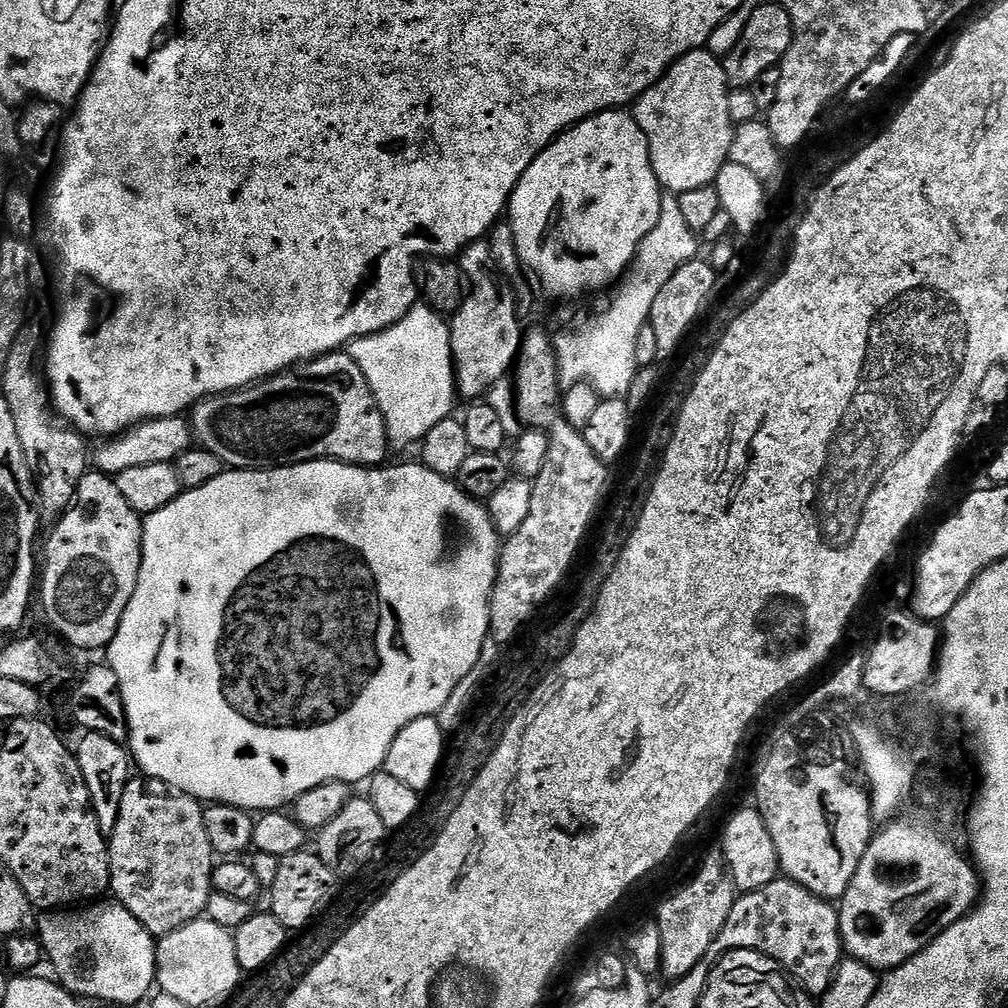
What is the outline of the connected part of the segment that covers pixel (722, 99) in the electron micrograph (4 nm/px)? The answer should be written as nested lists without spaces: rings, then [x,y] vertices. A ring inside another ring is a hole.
[[[707,50],[687,52],[665,72],[663,78],[652,88],[647,88],[634,101],[634,115],[650,150],[650,162],[661,189],[672,194],[686,190],[707,188],[716,179],[722,166],[729,161],[730,146],[736,129],[730,118],[728,94],[730,85],[724,73],[723,63]]]

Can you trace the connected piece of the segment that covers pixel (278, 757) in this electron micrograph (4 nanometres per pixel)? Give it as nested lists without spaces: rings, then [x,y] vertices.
[[[311,460],[311,461],[310,461],[310,462],[306,462],[306,463],[305,463],[305,464],[291,464],[291,465],[290,465],[290,466],[289,466],[289,468],[266,468],[266,469],[263,469],[263,470],[226,470],[226,471],[224,471],[224,472],[223,472],[223,474],[221,474],[221,475],[220,475],[220,476],[219,476],[219,477],[218,477],[218,478],[214,478],[214,482],[206,482],[206,486],[198,486],[198,487],[197,487],[197,488],[189,488],[189,489],[187,489],[187,490],[184,490],[184,491],[181,491],[181,493],[180,493],[180,495],[179,495],[179,496],[177,496],[177,497],[176,497],[176,499],[175,499],[175,500],[171,500],[171,502],[170,502],[170,503],[169,503],[169,504],[167,504],[167,505],[166,505],[166,506],[162,506],[162,510],[158,510],[158,511],[157,511],[157,512],[149,512],[149,513],[147,513],[147,515],[145,515],[145,516],[144,516],[144,517],[143,517],[143,522],[144,522],[144,541],[143,541],[143,542],[142,542],[142,562],[141,562],[141,563],[140,563],[140,573],[139,573],[139,574],[138,574],[138,586],[134,586],[134,594],[133,594],[133,595],[132,595],[132,597],[131,597],[131,598],[130,598],[130,602],[129,602],[129,603],[128,603],[128,605],[127,605],[127,606],[126,606],[126,610],[125,610],[125,611],[124,611],[124,613],[123,613],[123,614],[122,614],[122,618],[121,618],[121,619],[120,619],[120,625],[119,625],[119,626],[118,626],[118,630],[117,630],[117,631],[116,631],[116,633],[115,633],[115,634],[114,634],[114,638],[113,638],[113,639],[112,639],[112,643],[111,643],[111,644],[109,644],[109,645],[108,645],[108,647],[107,647],[107,649],[106,649],[106,655],[108,655],[108,657],[106,657],[106,663],[107,663],[107,665],[108,665],[108,667],[110,667],[110,668],[112,668],[112,669],[113,669],[113,670],[114,670],[114,674],[118,674],[118,682],[119,682],[119,683],[120,683],[120,693],[121,693],[121,694],[122,694],[122,698],[123,698],[123,699],[124,699],[124,705],[125,705],[125,706],[126,706],[126,718],[127,718],[127,719],[128,719],[128,740],[129,740],[129,741],[130,741],[130,756],[131,756],[131,759],[132,759],[132,760],[133,760],[133,761],[134,761],[134,764],[135,764],[135,767],[136,767],[136,768],[137,768],[137,769],[138,769],[138,767],[140,767],[140,768],[141,768],[141,770],[142,770],[142,771],[144,771],[144,772],[145,772],[145,774],[144,774],[144,773],[143,773],[143,775],[144,775],[144,776],[145,776],[145,777],[148,777],[148,776],[153,776],[153,778],[154,778],[154,779],[156,779],[156,780],[161,780],[161,782],[162,782],[162,783],[164,783],[164,784],[169,784],[169,786],[170,786],[170,787],[172,787],[172,788],[169,788],[169,789],[172,789],[172,790],[175,790],[175,791],[176,791],[176,792],[177,792],[177,793],[180,793],[180,794],[183,794],[183,795],[186,795],[186,796],[192,796],[192,797],[194,797],[194,799],[196,799],[196,800],[199,800],[199,801],[201,801],[201,802],[207,802],[207,803],[208,803],[208,804],[229,804],[229,805],[230,805],[230,806],[238,806],[238,807],[239,807],[239,808],[245,808],[245,809],[246,809],[246,811],[247,811],[247,812],[250,812],[250,813],[253,813],[253,814],[263,814],[263,813],[269,813],[269,812],[274,812],[274,811],[277,811],[277,810],[284,810],[284,809],[287,809],[287,808],[288,808],[288,807],[289,807],[289,806],[292,806],[292,805],[295,805],[295,803],[296,803],[296,799],[297,799],[297,798],[299,798],[299,796],[301,796],[301,795],[302,795],[302,794],[306,794],[306,790],[314,790],[314,786],[322,786],[322,785],[323,785],[323,784],[325,784],[325,783],[326,783],[326,782],[330,782],[330,781],[331,781],[331,780],[346,780],[346,781],[349,781],[349,782],[355,782],[355,780],[364,780],[364,779],[365,779],[365,780],[364,780],[364,781],[367,781],[367,780],[368,780],[368,779],[369,779],[369,778],[371,778],[371,777],[373,777],[373,776],[375,776],[375,775],[376,775],[376,773],[377,773],[377,772],[379,772],[379,771],[381,771],[381,769],[383,769],[383,766],[384,766],[384,759],[385,759],[385,758],[386,758],[386,754],[387,754],[387,753],[388,753],[388,751],[389,751],[389,750],[390,750],[390,746],[391,746],[391,745],[392,745],[392,743],[393,743],[393,742],[394,742],[394,738],[395,738],[395,737],[396,737],[396,736],[397,736],[397,734],[399,734],[399,733],[400,733],[400,731],[401,731],[401,730],[403,730],[403,728],[405,728],[405,727],[406,727],[406,726],[410,726],[410,722],[414,722],[414,721],[415,721],[415,720],[417,720],[417,719],[418,719],[418,718],[426,718],[426,717],[427,717],[427,716],[436,716],[436,715],[437,715],[437,714],[438,714],[438,713],[440,713],[440,711],[441,711],[441,710],[442,710],[442,706],[446,706],[446,701],[448,701],[448,700],[449,700],[449,699],[450,699],[450,694],[454,694],[454,686],[458,686],[458,682],[462,682],[462,678],[466,678],[466,674],[470,674],[470,670],[474,670],[474,666],[475,666],[475,665],[476,665],[476,663],[477,663],[477,662],[478,662],[478,658],[479,658],[479,657],[480,657],[480,655],[481,655],[481,654],[482,654],[482,646],[483,646],[483,645],[484,645],[484,644],[485,644],[485,642],[486,642],[486,641],[488,641],[488,640],[489,640],[489,639],[490,639],[490,629],[489,629],[489,626],[488,626],[488,623],[489,623],[489,622],[490,622],[490,602],[491,602],[491,601],[492,601],[492,587],[493,587],[493,586],[494,586],[494,582],[495,582],[495,581],[496,581],[496,575],[497,575],[497,574],[498,574],[498,566],[499,566],[499,565],[500,565],[500,549],[501,549],[501,547],[502,547],[502,537],[501,537],[501,535],[500,535],[500,534],[499,534],[499,533],[498,533],[498,532],[497,532],[497,531],[496,531],[496,526],[495,526],[495,522],[493,522],[493,521],[492,521],[492,516],[491,516],[491,514],[490,514],[490,512],[489,512],[489,511],[488,511],[488,509],[487,509],[487,507],[485,507],[485,505],[484,505],[484,504],[483,504],[483,503],[481,503],[481,501],[478,501],[478,500],[475,500],[475,499],[474,499],[474,497],[473,497],[473,496],[468,496],[468,495],[467,495],[467,494],[466,494],[466,493],[465,493],[465,492],[464,492],[464,489],[463,489],[463,488],[461,488],[461,487],[460,487],[460,485],[459,485],[459,483],[457,483],[457,481],[456,481],[456,480],[455,480],[455,479],[452,479],[452,478],[449,478],[449,477],[447,477],[447,476],[443,476],[443,475],[442,475],[442,474],[434,474],[434,470],[430,470],[430,469],[429,469],[429,468],[425,468],[425,467],[424,467],[424,465],[423,465],[423,463],[420,463],[420,462],[415,462],[415,463],[416,463],[416,464],[396,464],[396,465],[394,465],[394,466],[393,466],[393,468],[388,468],[388,467],[389,467],[389,466],[377,466],[377,467],[375,467],[375,468],[358,468],[358,467],[356,467],[356,465],[355,465],[355,464],[342,464],[342,463],[340,463],[340,461],[338,461],[338,460]]]

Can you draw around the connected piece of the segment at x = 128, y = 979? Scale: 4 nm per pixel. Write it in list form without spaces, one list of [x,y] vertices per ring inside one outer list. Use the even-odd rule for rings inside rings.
[[[104,902],[75,910],[45,911],[38,920],[40,947],[47,963],[52,963],[60,987],[73,996],[136,1004],[156,984],[157,941],[119,902],[100,903]]]

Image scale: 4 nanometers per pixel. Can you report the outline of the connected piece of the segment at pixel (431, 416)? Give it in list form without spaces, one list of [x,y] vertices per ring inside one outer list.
[[[418,302],[398,322],[394,322],[386,330],[375,332],[369,336],[359,336],[347,345],[346,351],[354,362],[358,362],[358,370],[366,378],[374,398],[378,402],[378,410],[382,410],[382,418],[388,427],[388,443],[393,449],[404,448],[407,444],[419,445],[438,422],[453,415],[452,403],[458,400],[456,391],[456,373],[452,370],[452,351],[450,350],[449,321],[435,308]]]

